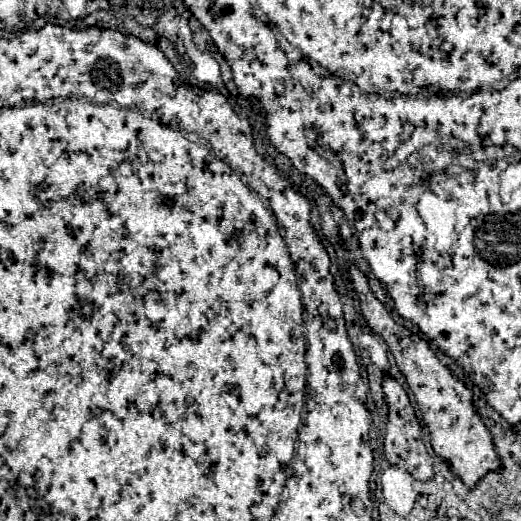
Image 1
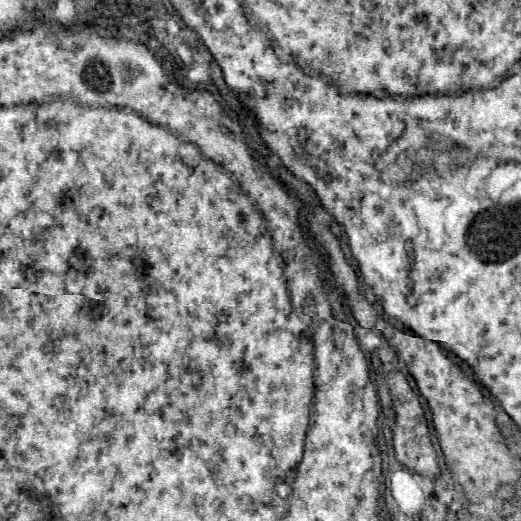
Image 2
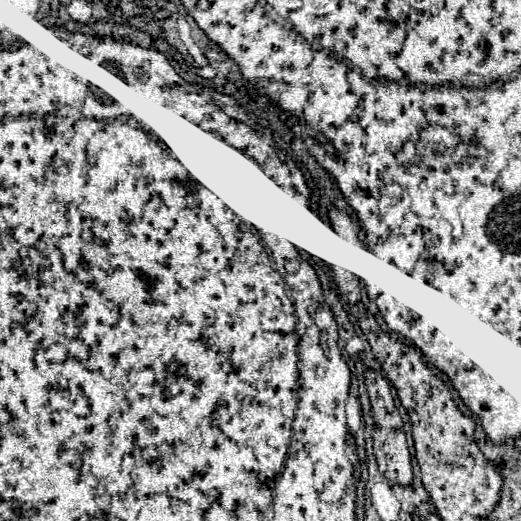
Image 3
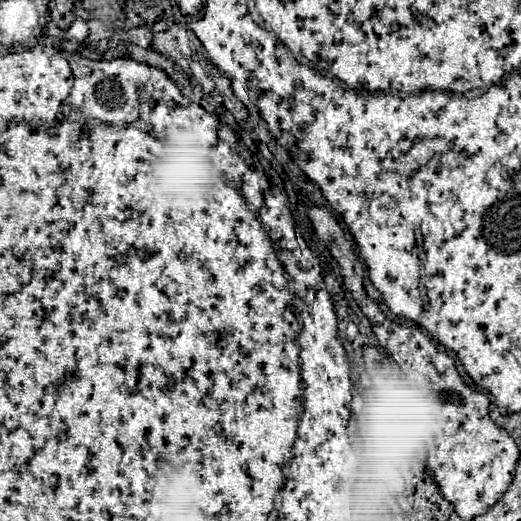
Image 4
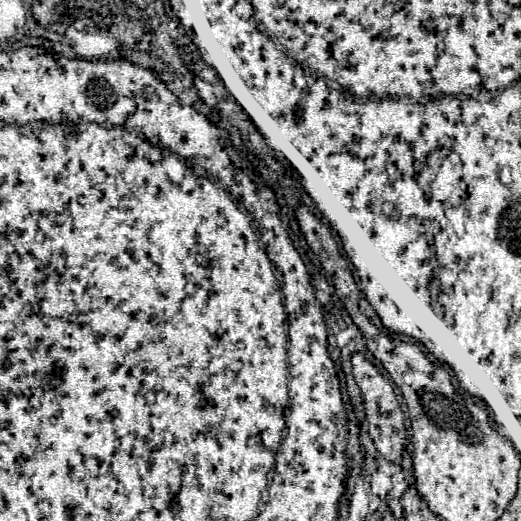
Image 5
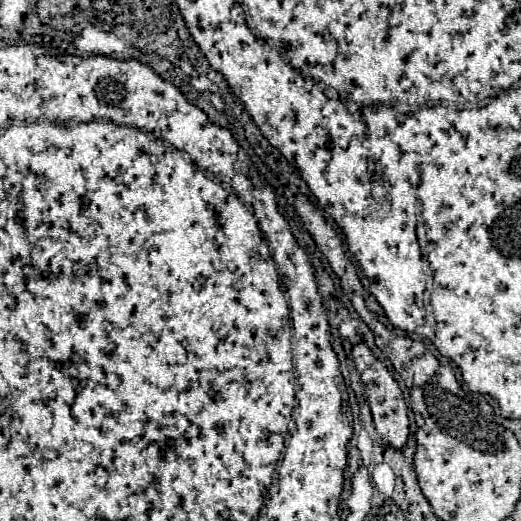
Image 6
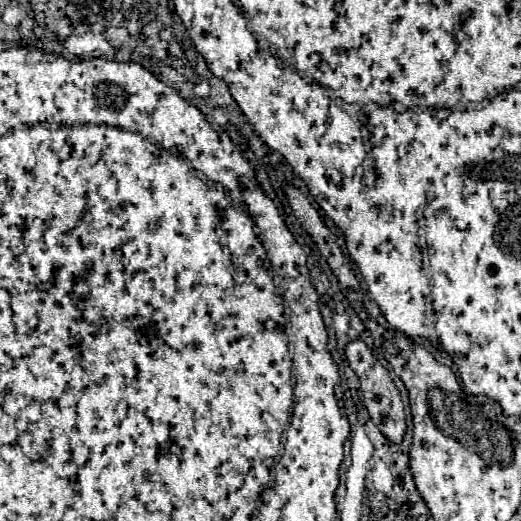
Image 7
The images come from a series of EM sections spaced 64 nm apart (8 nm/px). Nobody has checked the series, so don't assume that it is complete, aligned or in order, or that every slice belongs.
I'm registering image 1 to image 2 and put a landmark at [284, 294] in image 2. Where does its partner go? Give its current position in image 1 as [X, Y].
[294, 296]

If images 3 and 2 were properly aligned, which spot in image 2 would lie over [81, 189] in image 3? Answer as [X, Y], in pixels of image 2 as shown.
[77, 179]

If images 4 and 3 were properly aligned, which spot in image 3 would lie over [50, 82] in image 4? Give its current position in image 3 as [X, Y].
[43, 81]

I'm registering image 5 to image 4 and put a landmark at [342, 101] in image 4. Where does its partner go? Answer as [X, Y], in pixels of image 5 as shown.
[348, 106]

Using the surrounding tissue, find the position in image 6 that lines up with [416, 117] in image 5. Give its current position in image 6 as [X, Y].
[408, 122]

